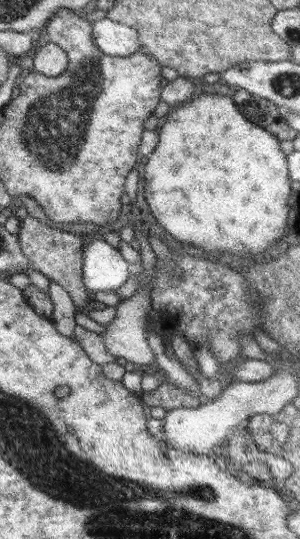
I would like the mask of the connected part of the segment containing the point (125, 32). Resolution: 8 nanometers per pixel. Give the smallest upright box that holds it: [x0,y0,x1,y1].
[93,17,141,57]

